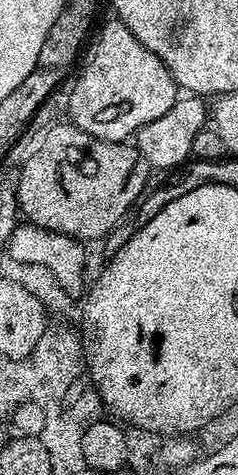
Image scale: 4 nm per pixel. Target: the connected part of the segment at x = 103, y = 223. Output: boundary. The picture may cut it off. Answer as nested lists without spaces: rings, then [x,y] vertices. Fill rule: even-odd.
[[[58,122],[52,124],[49,129],[46,130],[45,135],[40,137],[39,143],[34,147],[31,158],[27,158],[27,162],[21,168],[19,174],[19,186],[17,187],[17,207],[20,215],[24,217],[26,221],[40,228],[46,228],[52,232],[58,232],[64,236],[70,236],[72,240],[80,240],[82,242],[90,242],[89,240],[101,240],[125,215],[130,212],[131,209],[142,199],[143,193],[146,191],[147,186],[145,183],[149,180],[151,175],[151,169],[149,164],[143,158],[143,154],[133,142],[122,142],[120,140],[100,140],[95,138],[91,134],[87,134],[83,130],[79,130],[71,122]]]

